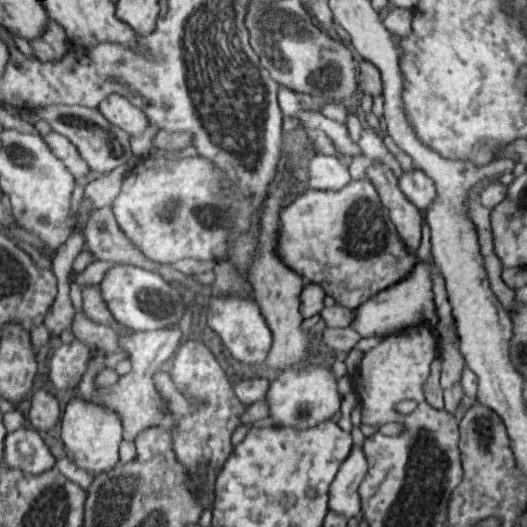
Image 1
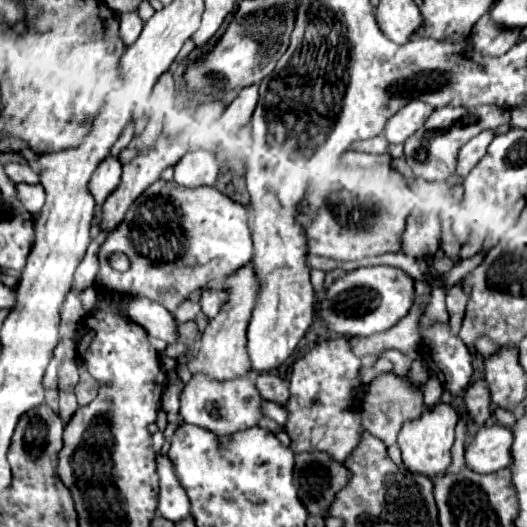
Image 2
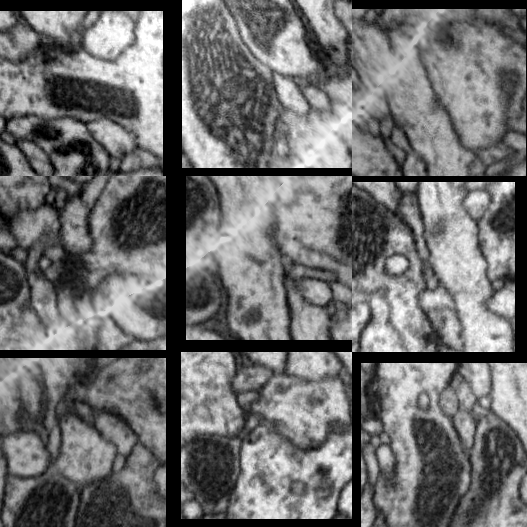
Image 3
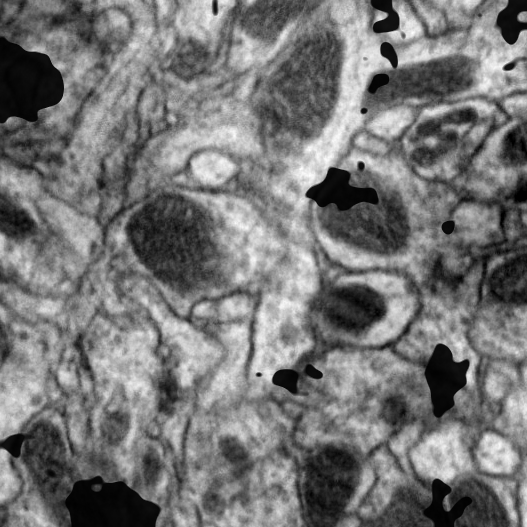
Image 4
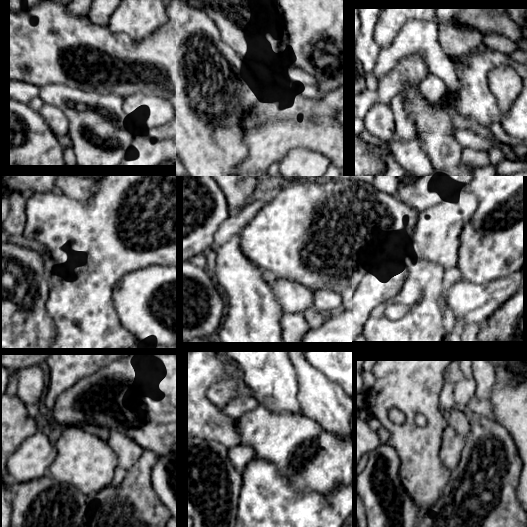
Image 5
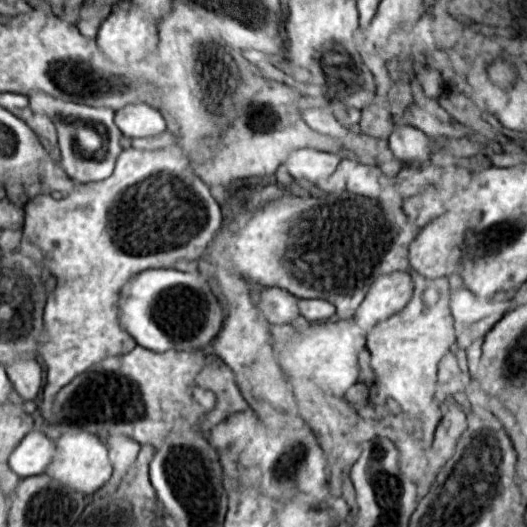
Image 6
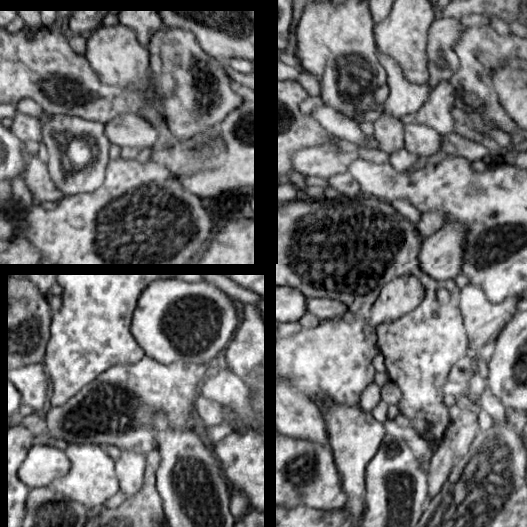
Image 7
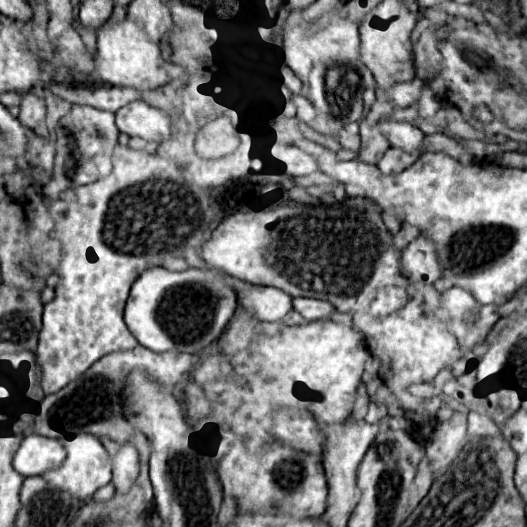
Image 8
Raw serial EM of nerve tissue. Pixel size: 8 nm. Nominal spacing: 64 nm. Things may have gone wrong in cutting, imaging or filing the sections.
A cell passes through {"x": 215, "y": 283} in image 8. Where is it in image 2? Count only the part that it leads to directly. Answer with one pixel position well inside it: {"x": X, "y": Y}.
{"x": 362, "y": 304}

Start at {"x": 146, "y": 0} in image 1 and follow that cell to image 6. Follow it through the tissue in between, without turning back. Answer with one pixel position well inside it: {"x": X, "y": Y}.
{"x": 126, "y": 37}

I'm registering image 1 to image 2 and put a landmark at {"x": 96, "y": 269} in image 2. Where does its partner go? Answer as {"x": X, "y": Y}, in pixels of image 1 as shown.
{"x": 422, "y": 272}

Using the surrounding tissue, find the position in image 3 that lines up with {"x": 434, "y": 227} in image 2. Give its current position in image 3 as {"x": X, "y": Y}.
{"x": 69, "y": 236}

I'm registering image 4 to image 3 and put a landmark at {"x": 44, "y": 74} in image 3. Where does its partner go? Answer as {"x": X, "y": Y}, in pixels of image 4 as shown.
{"x": 463, "y": 58}

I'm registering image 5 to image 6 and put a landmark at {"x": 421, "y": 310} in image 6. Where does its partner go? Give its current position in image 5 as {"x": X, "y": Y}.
{"x": 416, "y": 299}

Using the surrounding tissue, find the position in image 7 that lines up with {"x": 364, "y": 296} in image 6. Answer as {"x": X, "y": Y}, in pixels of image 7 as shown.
{"x": 376, "y": 295}

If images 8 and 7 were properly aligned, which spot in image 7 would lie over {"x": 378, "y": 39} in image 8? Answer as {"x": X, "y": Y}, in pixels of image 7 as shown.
{"x": 392, "y": 39}

